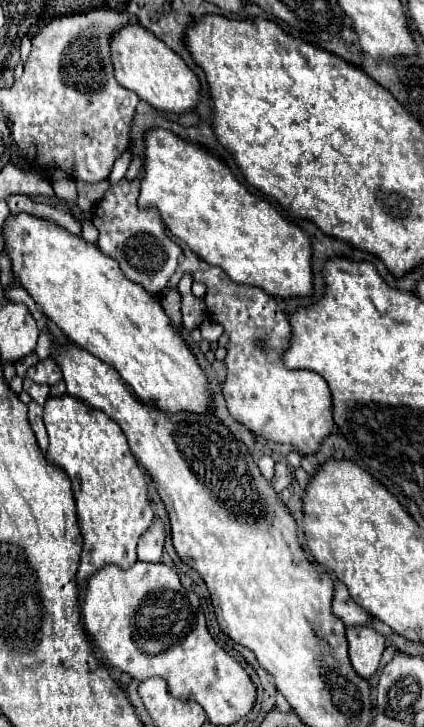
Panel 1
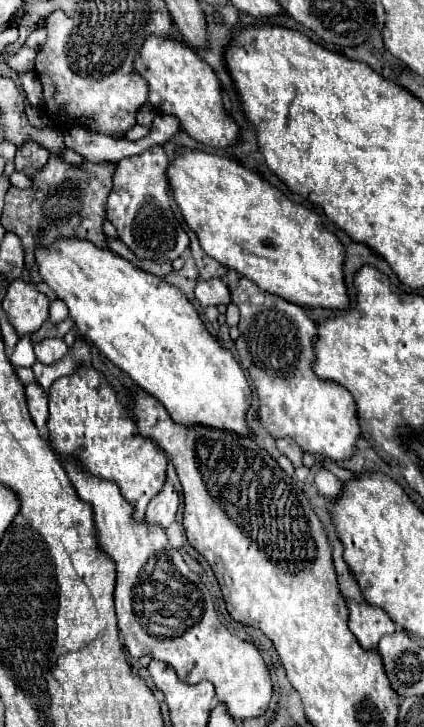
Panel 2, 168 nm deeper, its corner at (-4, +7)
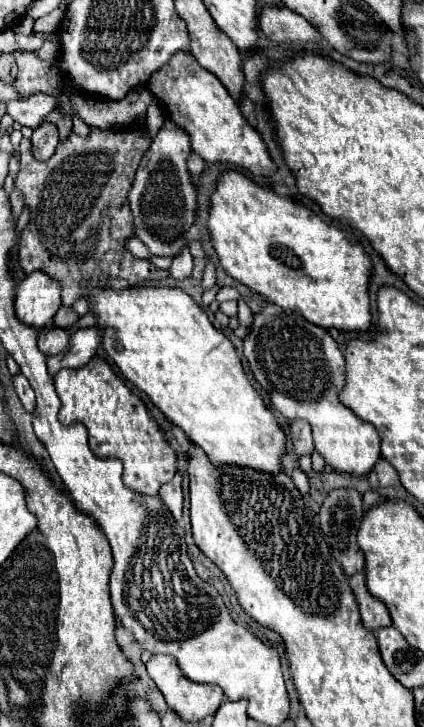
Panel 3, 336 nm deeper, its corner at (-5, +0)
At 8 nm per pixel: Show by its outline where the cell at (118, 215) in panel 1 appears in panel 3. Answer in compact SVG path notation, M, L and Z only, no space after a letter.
M166 119L164 125L154 135L136 171L136 179L128 199L130 209L134 213L136 235L152 251L152 255L174 257L188 243L186 233L194 223L196 209L196 191L192 185L192 175L186 165L190 153L192 149L188 133L182 127L178 127L172 119Z

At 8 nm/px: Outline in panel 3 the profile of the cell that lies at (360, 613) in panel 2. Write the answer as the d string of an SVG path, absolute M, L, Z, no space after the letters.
M364 571L354 573L354 575L350 577L350 587L352 587L352 591L354 591L356 599L358 599L362 623L364 623L366 629L378 631L380 627L390 627L390 625L392 625L388 607L368 591Z

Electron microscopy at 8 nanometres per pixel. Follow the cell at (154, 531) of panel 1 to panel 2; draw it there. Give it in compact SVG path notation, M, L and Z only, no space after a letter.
M165 482L159 496L155 496L155 500L151 500L151 504L147 506L145 520L149 526L159 526L165 530L175 520L177 508L179 508L179 494L169 482Z

